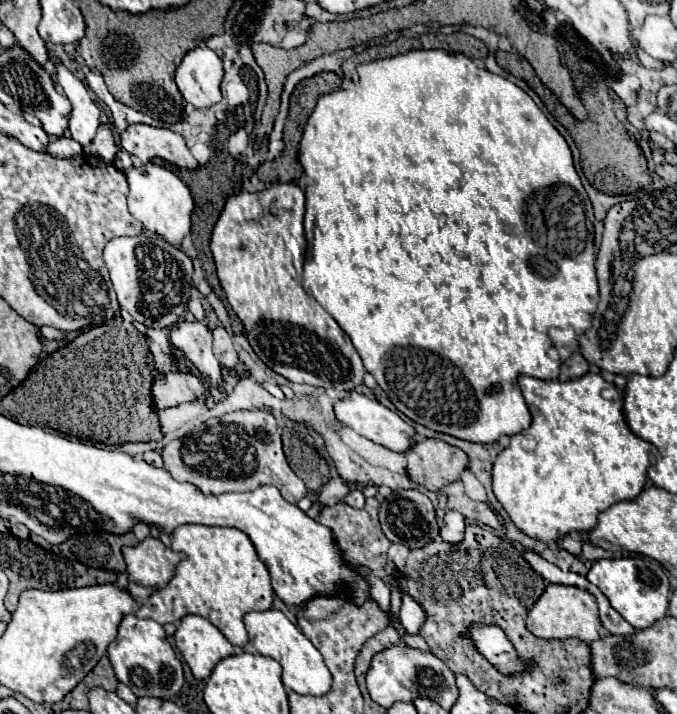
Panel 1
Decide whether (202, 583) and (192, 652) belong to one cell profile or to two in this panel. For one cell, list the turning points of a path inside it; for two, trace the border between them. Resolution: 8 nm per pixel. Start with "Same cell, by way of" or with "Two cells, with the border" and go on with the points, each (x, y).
Two cells, with the border (176, 624), (187, 614), (203, 616), (203, 618), (207, 618), (211, 624), (219, 628), (223, 636), (233, 646)

